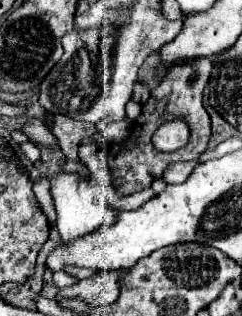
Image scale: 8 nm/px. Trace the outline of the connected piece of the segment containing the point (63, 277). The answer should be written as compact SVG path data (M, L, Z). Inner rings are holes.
M64 270L54 272L54 284L56 284L58 288L72 286L72 284L76 284L76 282L78 282L78 278L76 278L76 276L72 276L72 274L68 274L68 272L64 272Z

